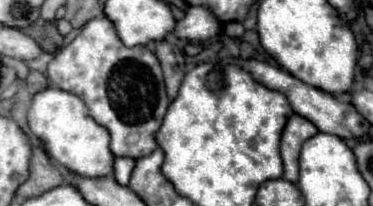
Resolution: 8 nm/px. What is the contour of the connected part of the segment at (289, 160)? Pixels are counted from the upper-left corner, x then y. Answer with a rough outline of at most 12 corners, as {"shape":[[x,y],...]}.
{"shape":[[299,114],[287,118],[281,136],[283,178],[297,182],[301,144],[317,128]]}

